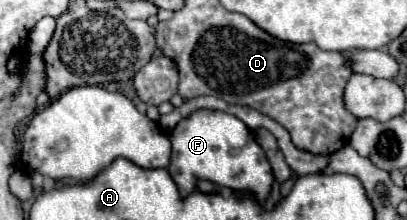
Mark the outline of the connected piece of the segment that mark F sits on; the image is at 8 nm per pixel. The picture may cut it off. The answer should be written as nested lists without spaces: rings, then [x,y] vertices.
[[[196,111],[182,119],[172,131],[172,157],[168,173],[172,175],[182,197],[196,191],[196,181],[206,179],[236,193],[246,193],[258,203],[264,203],[274,177],[262,147],[254,141],[252,131],[234,115],[222,111]]]

